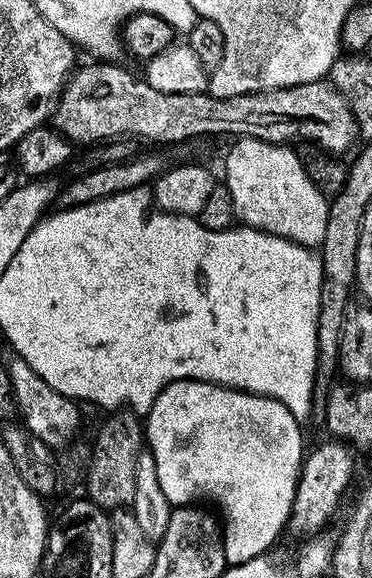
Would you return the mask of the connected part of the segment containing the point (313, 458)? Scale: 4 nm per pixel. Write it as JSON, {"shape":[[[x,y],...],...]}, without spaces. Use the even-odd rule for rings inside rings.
{"shape":[[[327,439],[302,460],[301,474],[297,478],[295,499],[289,512],[285,531],[298,541],[305,541],[322,532],[339,507],[341,495],[351,483],[355,471],[354,452],[336,439]]]}

